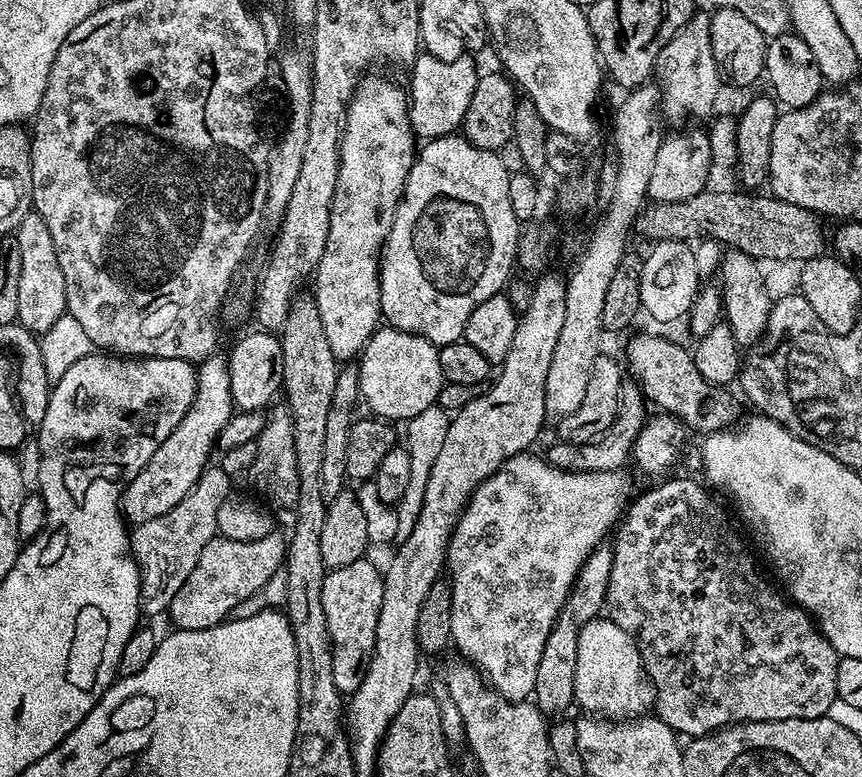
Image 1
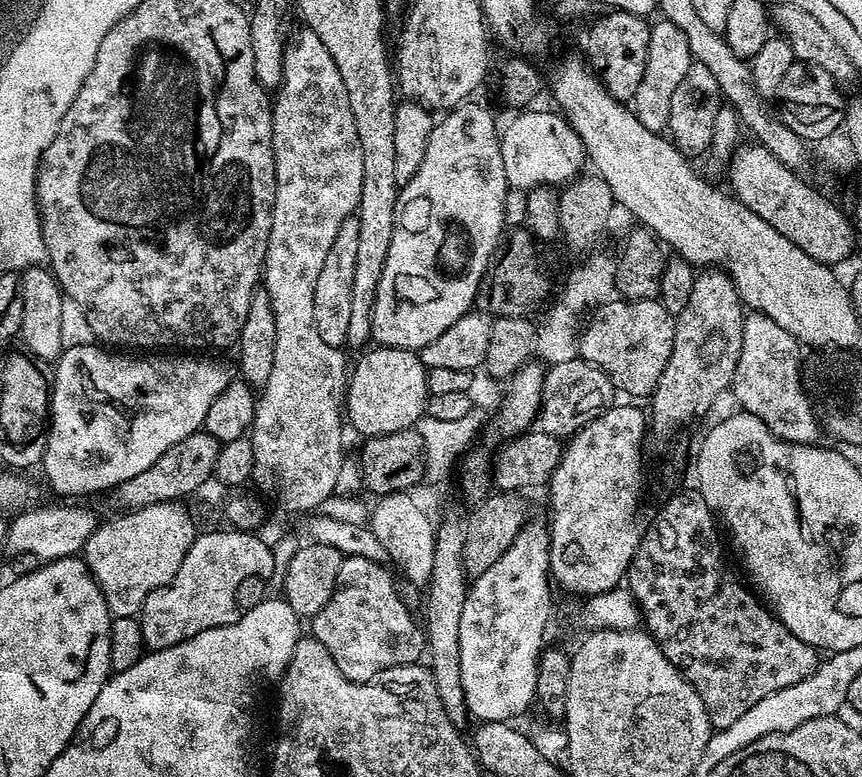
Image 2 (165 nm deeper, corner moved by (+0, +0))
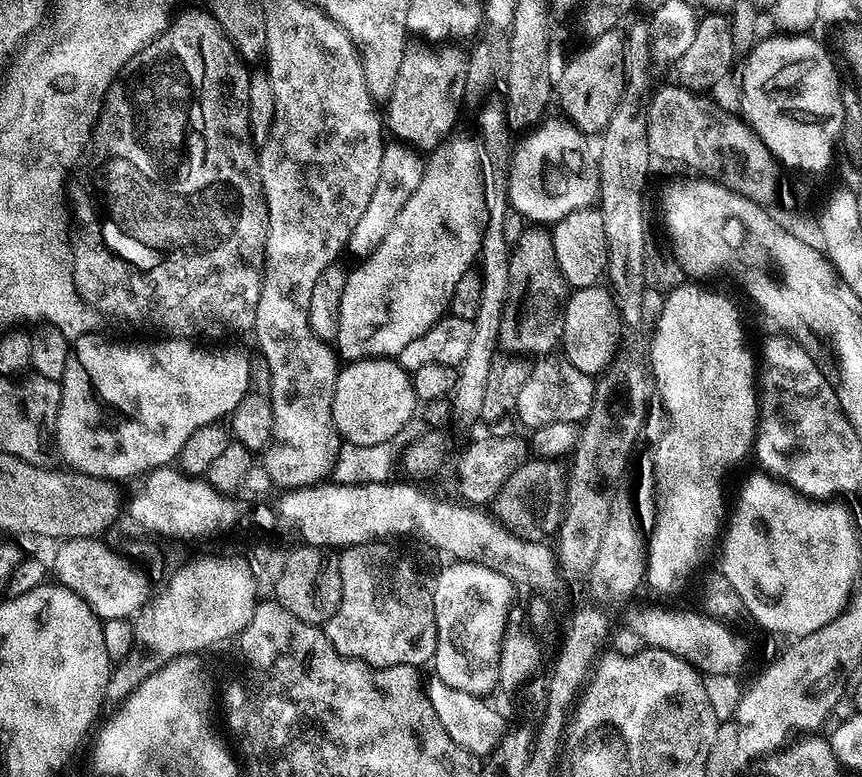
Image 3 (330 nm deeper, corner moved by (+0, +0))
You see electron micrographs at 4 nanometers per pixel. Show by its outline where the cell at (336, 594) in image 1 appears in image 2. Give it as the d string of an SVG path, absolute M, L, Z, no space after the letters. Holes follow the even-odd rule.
M345 556L342 566L338 570L338 582L330 602L318 610L318 614L311 617L311 635L334 658L338 670L346 678L354 682L365 684L368 680L374 680L384 675L386 670L397 668L403 664L415 664L426 652L426 632L423 627L416 625L412 612L408 609L406 601L400 597L396 589L396 580L387 572L383 563L371 561L370 558L360 556Z

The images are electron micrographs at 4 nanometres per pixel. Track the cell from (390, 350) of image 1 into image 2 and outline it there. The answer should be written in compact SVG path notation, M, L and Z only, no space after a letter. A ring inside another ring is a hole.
M383 346L373 349L373 352L365 351L365 356L357 364L355 361L346 393L347 423L351 427L353 424L364 438L390 435L419 425L430 395L428 369L413 349Z

